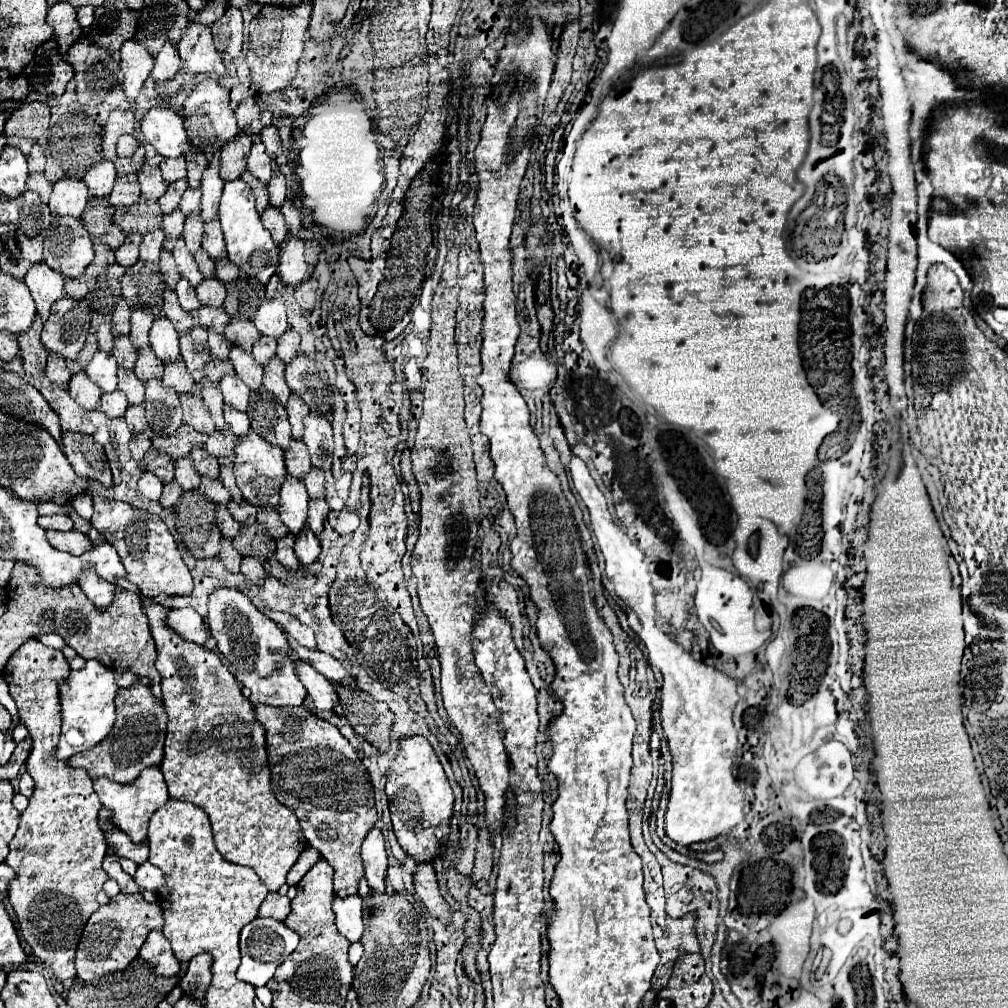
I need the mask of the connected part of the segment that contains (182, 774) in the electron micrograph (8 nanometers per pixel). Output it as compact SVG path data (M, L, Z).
M141 595L143 611L149 619L149 629L157 645L157 669L161 673L163 703L169 715L165 755L161 761L161 771L169 795L179 801L189 801L199 805L211 819L215 847L217 851L235 865L249 865L269 891L277 891L285 883L285 875L307 847L307 839L299 827L299 821L291 809L285 809L271 789L271 771L267 763L265 727L257 723L253 715L253 705L243 697L235 675L221 663L221 659L205 649L203 645L185 641L167 623L169 609L155 603L151 597Z

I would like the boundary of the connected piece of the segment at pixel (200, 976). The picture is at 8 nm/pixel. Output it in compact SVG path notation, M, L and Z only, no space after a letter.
M205 953L195 955L189 961L187 973L179 983L181 989L185 991L185 995L195 997L195 999L203 999L205 997L205 991L207 991L207 987L211 983L211 963L213 963L213 957L205 955Z

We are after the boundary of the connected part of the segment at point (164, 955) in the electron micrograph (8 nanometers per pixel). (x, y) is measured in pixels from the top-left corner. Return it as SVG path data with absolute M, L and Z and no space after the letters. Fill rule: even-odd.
M151 931L147 941L143 943L139 957L153 965L155 971L163 975L175 975L179 971L179 961L175 959L169 939L161 931Z

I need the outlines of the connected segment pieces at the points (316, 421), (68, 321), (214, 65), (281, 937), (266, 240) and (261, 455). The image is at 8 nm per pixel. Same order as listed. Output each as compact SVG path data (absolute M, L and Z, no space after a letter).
M311 411L305 419L305 435L303 441L309 447L311 463L317 469L329 471L331 469L331 455L333 455L333 427L327 417L317 415Z
M63 295L61 301L53 303L51 315L43 325L41 341L45 347L65 359L75 359L81 347L77 343L71 345L73 331L71 327L89 327L91 321L91 307L87 299L71 299Z
M191 21L177 47L181 55L181 69L185 73L205 77L219 77L225 73L223 59L213 45L211 27L201 27L201 23Z
M257 917L241 931L241 965L237 969L237 977L253 987L263 987L275 973L275 969L297 949L299 935L289 929L285 923L275 919Z
M243 179L225 183L221 205L219 205L219 217L221 217L221 227L225 233L229 259L239 263L247 275L259 279L261 283L267 283L271 275L277 271L279 247L273 243L269 231L263 227L261 215L255 209L255 197L251 193L251 187Z
M249 431L249 435L237 439L237 443L235 443L233 473L237 477L237 487L241 489L243 497L249 503L253 503L255 507L277 507L279 489L281 489L281 483L287 475L281 447L273 447L271 443L265 443L265 439L261 439L261 435Z

